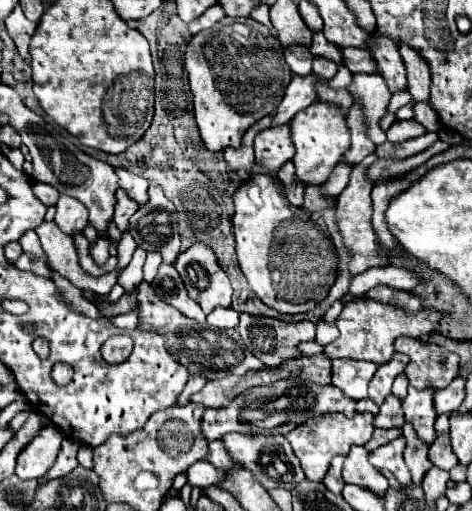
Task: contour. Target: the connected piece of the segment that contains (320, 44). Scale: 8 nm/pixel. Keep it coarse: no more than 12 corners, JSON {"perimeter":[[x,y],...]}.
{"perimeter":[[323,30],[313,34],[311,52],[343,64],[341,48],[325,38]]}

